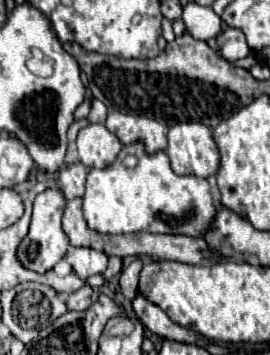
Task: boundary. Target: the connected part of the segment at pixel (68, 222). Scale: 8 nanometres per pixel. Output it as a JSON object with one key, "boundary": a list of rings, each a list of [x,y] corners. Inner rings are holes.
{"boundary":[[[74,198],[68,202],[66,210],[64,210],[64,218],[62,218],[62,226],[66,236],[70,238],[72,246],[94,246],[96,242],[100,242],[100,238],[96,238],[96,232],[92,232],[82,216],[82,198]]]}

